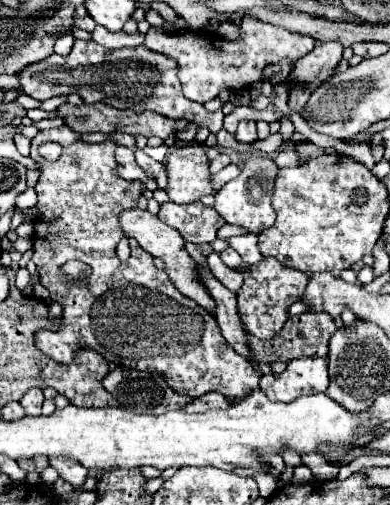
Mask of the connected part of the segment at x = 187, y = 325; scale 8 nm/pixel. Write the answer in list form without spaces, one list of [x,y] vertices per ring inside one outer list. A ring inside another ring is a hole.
[[[62,125],[60,129],[52,129],[52,131],[40,131],[32,139],[30,157],[34,161],[38,161],[42,167],[40,179],[36,183],[38,217],[32,221],[34,223],[34,235],[32,235],[34,257],[32,257],[32,261],[36,263],[36,267],[40,271],[42,285],[50,291],[50,299],[60,303],[64,309],[62,323],[56,331],[38,331],[34,335],[36,347],[60,365],[70,365],[80,349],[94,349],[104,359],[108,359],[110,363],[116,363],[120,367],[162,375],[166,379],[168,387],[172,387],[180,395],[202,397],[210,391],[218,391],[218,393],[232,397],[236,401],[252,395],[254,391],[260,389],[262,373],[252,361],[238,355],[226,343],[214,315],[210,315],[204,307],[194,303],[194,299],[182,295],[172,285],[166,271],[154,267],[152,255],[146,253],[134,239],[130,239],[130,249],[132,249],[130,259],[128,261],[118,259],[116,247],[118,247],[120,239],[124,237],[124,231],[118,225],[118,213],[122,209],[136,207],[138,197],[144,191],[144,185],[140,181],[126,181],[116,175],[114,147],[116,147],[116,143],[110,139],[104,143],[98,143],[98,145],[78,141],[78,133],[74,133],[68,125]],[[46,141],[56,141],[62,145],[62,155],[54,163],[50,163],[38,155],[38,147]],[[72,259],[78,259],[78,261],[92,267],[90,279],[86,283],[80,283],[80,281],[76,285],[64,283],[64,273],[60,271],[60,267]]]

